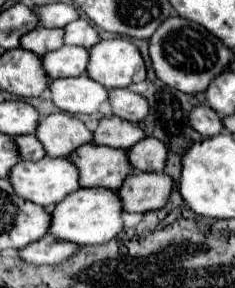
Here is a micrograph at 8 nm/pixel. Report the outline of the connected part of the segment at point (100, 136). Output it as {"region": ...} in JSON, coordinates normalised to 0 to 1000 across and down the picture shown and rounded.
{"region":[[[443,406],[417,420],[400,455],[400,497],[426,507],[494,510],[494,517],[553,517],[587,483],[613,476],[596,441],[511,413],[511,406]]]}

